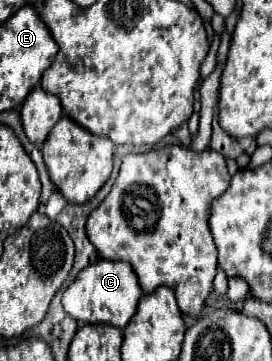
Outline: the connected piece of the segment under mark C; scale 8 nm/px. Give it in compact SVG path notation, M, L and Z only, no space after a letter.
M99 259L91 263L91 267L83 269L75 277L75 281L63 291L63 307L71 317L75 317L81 323L101 323L123 329L135 315L141 295L143 291L129 263Z

